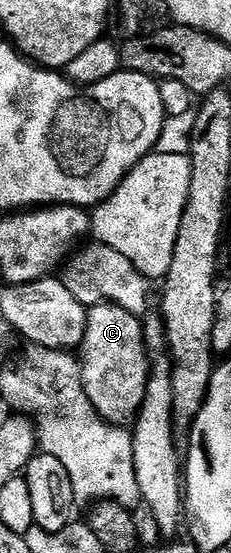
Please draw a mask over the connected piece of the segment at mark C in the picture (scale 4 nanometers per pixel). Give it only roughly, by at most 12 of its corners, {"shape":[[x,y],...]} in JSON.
{"shape":[[90,306],[77,356],[89,403],[110,425],[145,399],[143,321]]}

